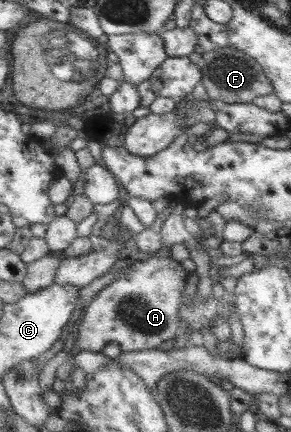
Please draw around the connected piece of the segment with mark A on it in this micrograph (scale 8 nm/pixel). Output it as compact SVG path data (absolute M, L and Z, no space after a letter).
M158 256L128 263L132 265L130 270L122 269L82 310L76 337L80 350L100 352L107 344L116 344L122 353L152 350L179 334L182 326L178 311L190 267L171 257Z

